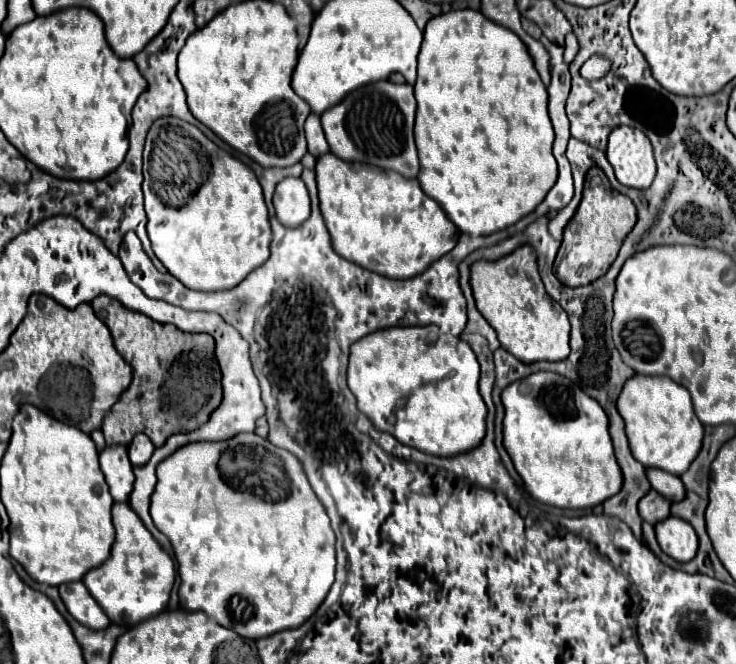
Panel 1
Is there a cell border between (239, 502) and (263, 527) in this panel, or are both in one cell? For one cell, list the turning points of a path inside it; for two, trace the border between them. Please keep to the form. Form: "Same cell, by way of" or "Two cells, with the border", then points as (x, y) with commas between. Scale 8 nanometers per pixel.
Same cell, by way of (263, 524)

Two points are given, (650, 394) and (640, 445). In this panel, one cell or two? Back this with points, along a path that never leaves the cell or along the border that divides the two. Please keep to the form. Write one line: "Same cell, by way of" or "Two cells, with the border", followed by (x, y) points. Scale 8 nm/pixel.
Same cell, by way of (640, 419)

